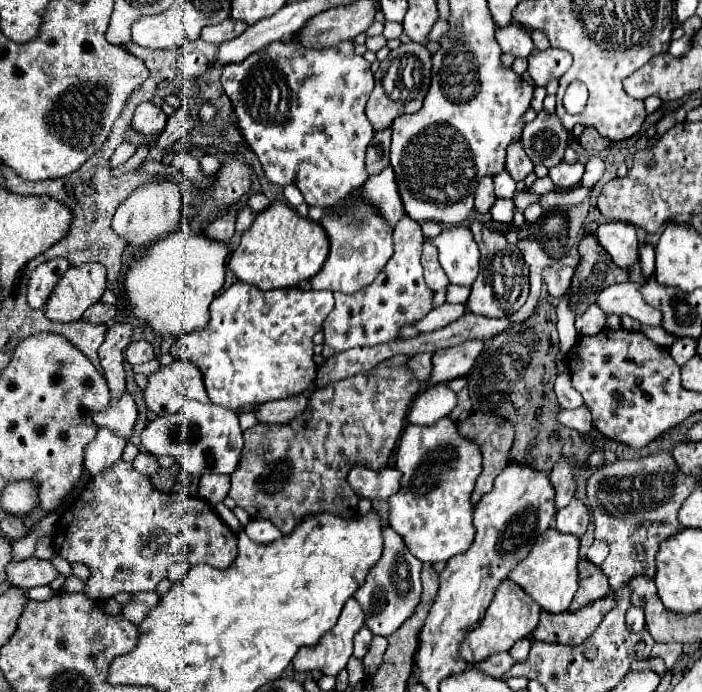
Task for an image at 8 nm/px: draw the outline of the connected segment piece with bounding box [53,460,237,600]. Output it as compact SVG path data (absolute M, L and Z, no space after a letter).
M117 460L105 474L97 474L73 508L61 516L55 526L53 548L67 562L81 562L89 568L91 576L83 588L87 598L107 600L119 592L135 594L141 590L155 590L165 578L167 568L175 562L209 564L223 570L237 558L237 536L209 502L201 502L201 498L189 496L187 492L159 492L147 476L133 468L131 462Z

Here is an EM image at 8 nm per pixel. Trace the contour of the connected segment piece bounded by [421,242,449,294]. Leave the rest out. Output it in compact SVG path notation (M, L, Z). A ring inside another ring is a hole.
M431 242L423 244L423 256L421 256L421 266L425 270L425 284L429 286L429 290L435 294L439 290L443 290L449 280L445 278L445 272L441 270L441 264L437 260L437 248Z

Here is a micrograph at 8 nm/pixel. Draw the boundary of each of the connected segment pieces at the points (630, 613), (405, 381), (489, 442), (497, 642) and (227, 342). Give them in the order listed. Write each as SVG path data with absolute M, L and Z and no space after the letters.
M631 606L631 608L627 610L625 622L627 622L627 626L629 626L633 632L641 632L641 630L645 630L645 616L643 616L643 608Z
M383 368L369 374L355 374L353 378L331 382L329 386L315 388L309 394L307 410L287 422L285 426L257 424L243 432L245 448L241 462L231 474L229 496L241 506L253 520L269 520L283 534L291 534L307 516L313 514L337 514L339 518L357 516L359 498L345 482L351 466L361 464L369 470L381 470L389 464L391 452L405 428L405 418L411 402L419 394L419 380L405 368Z
M471 412L465 420L459 422L461 434L477 442L483 454L483 472L479 474L471 496L473 504L477 504L479 498L493 488L493 480L497 478L497 474L501 474L509 460L509 450L515 438L515 426L507 418L485 412Z
M511 580L501 582L481 624L465 636L465 642L461 644L461 656L469 664L475 664L497 652L507 652L517 640L531 636L531 632L537 628L539 612L541 612L541 606L537 606L537 602L531 596L527 596L515 582Z
M237 280L211 302L211 320L201 332L189 332L175 340L169 354L193 362L205 382L205 390L213 404L239 412L245 406L259 406L269 400L289 398L307 392L315 382L317 366L313 362L313 334L321 330L323 320L333 310L333 294L327 290L279 288L259 290L253 284Z

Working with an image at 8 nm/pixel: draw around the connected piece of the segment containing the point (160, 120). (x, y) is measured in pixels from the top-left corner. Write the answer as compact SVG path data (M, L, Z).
M143 102L137 106L135 110L135 118L133 118L133 128L141 134L161 134L161 130L167 124L167 116L165 112L155 106L153 102Z

